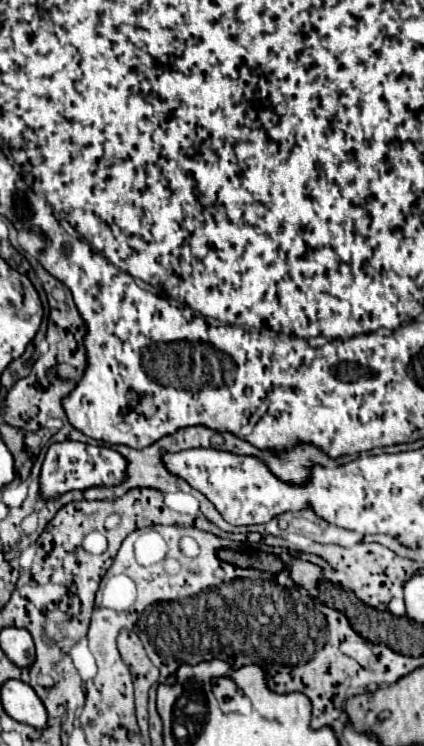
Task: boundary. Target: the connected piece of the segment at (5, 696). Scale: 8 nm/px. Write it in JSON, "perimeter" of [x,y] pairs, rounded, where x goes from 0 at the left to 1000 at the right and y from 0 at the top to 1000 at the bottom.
{"perimeter":[[[17,912],[2,922],[2,938],[12,954],[40,968],[68,971],[87,979],[111,973],[111,952],[83,925],[50,912]]]}

